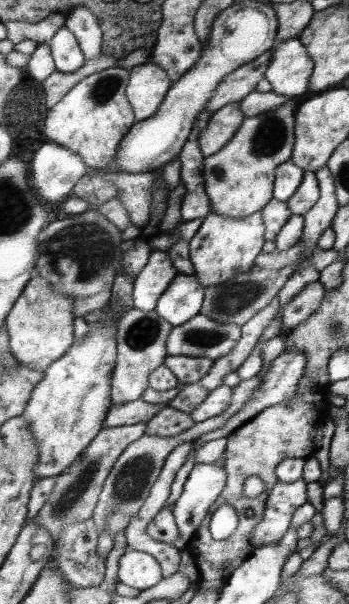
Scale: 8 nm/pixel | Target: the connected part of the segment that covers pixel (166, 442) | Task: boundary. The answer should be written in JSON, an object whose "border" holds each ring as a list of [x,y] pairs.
{"border":[[[222,413],[218,416],[208,418],[202,422],[197,422],[182,434],[178,436],[158,436],[154,434],[145,434],[142,438],[136,440],[128,446],[122,456],[118,459],[116,465],[106,479],[99,503],[94,511],[93,519],[95,520],[96,528],[99,530],[99,535],[103,530],[109,530],[112,536],[116,537],[117,532],[125,532],[130,524],[130,521],[136,516],[142,505],[151,493],[154,483],[161,476],[163,466],[170,453],[174,452],[177,446],[183,442],[197,440],[202,434],[212,432],[222,428],[227,423],[228,413]]]}

